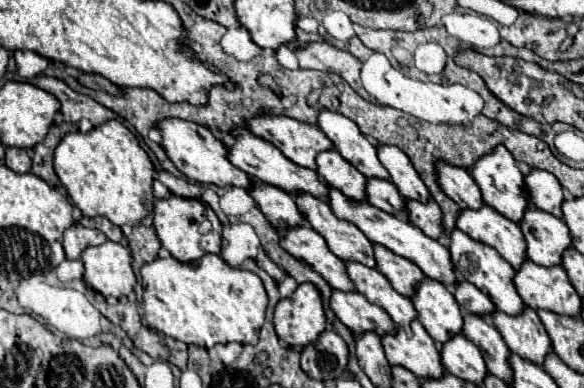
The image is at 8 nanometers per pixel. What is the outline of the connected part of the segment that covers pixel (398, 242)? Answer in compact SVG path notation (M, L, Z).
M330 188L330 208L338 218L344 218L348 222L354 222L370 242L374 244L382 244L388 250L392 250L394 254L412 260L414 264L418 264L422 268L422 272L430 278L430 280L438 280L446 286L456 286L458 278L456 278L456 270L452 264L452 258L448 256L448 248L442 246L440 242L428 238L420 228L416 228L414 224L400 220L398 216L392 216L388 212L382 212L378 208L372 208L372 204L368 202L352 202L348 200L342 192L338 192L336 188Z

